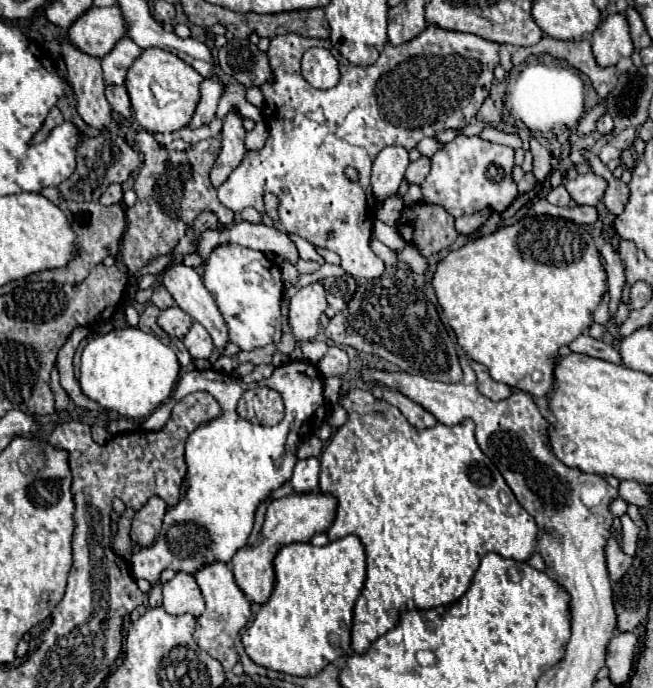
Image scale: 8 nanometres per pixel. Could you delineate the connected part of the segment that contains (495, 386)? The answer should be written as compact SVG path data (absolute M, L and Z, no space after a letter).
M470 361L470 367L472 367L474 373L476 373L478 391L480 391L484 397L488 397L488 399L492 399L492 401L500 401L500 399L510 397L510 393L512 393L510 387L504 385L504 383L494 381L492 377L488 379L488 371L486 371L484 365L480 365L480 363L476 363L476 361Z

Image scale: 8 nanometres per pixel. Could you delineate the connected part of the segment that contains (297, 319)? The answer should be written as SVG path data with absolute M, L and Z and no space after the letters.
M320 281L302 287L290 299L290 325L296 341L310 341L318 333L320 315L326 311L326 293Z

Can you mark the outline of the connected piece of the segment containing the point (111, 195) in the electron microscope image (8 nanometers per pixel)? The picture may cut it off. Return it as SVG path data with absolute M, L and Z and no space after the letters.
M118 183L110 185L100 197L102 205L114 205L114 203L120 203L120 201L122 201L122 187Z

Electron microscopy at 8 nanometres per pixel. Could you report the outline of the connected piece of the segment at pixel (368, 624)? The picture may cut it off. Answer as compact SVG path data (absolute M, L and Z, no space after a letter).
M348 389L342 395L342 405L348 411L348 421L336 429L322 451L320 491L336 499L336 517L326 531L328 539L352 533L366 549L368 573L352 619L352 649L364 653L372 641L396 625L400 611L458 601L486 553L526 561L534 553L536 523L520 509L496 465L480 451L470 419L452 427L436 423L428 429L416 429L400 409L360 389Z

